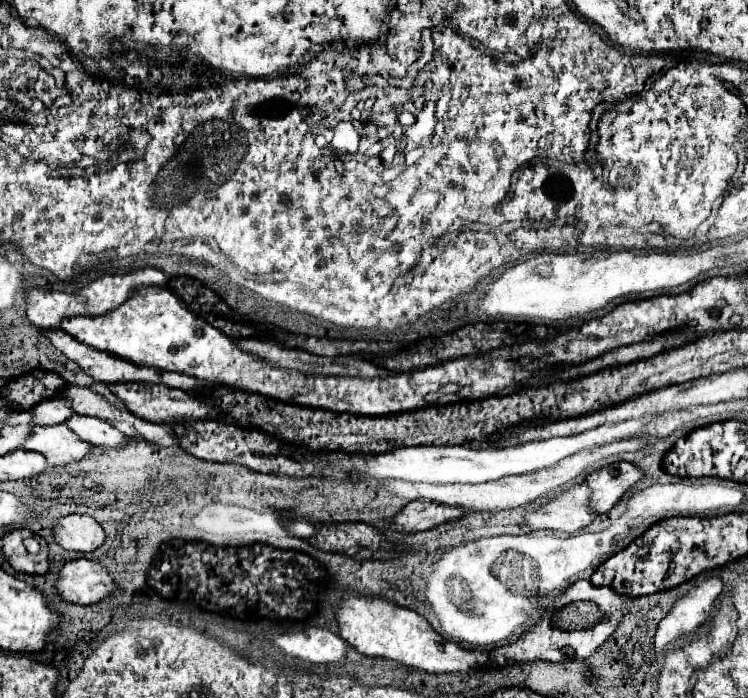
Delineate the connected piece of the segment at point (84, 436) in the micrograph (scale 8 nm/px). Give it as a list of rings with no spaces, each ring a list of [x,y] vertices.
[[[74,415],[74,417],[70,417],[70,421],[66,421],[66,425],[74,433],[78,433],[78,437],[82,441],[88,441],[96,447],[120,449],[120,447],[128,445],[128,437],[124,433],[114,429],[114,425],[108,425],[108,421],[102,421],[102,419],[96,419],[96,417]]]

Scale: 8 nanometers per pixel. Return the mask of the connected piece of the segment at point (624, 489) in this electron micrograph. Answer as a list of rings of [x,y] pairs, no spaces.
[[[612,463],[586,477],[592,489],[592,509],[596,513],[608,513],[638,481],[644,473],[630,463]]]

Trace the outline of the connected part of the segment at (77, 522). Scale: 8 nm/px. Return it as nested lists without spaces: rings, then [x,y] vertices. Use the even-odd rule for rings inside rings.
[[[68,515],[54,527],[56,541],[68,551],[94,551],[104,543],[104,529],[90,515]]]

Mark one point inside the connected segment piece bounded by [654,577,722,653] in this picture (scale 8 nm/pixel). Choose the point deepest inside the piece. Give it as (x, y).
(692, 610)

